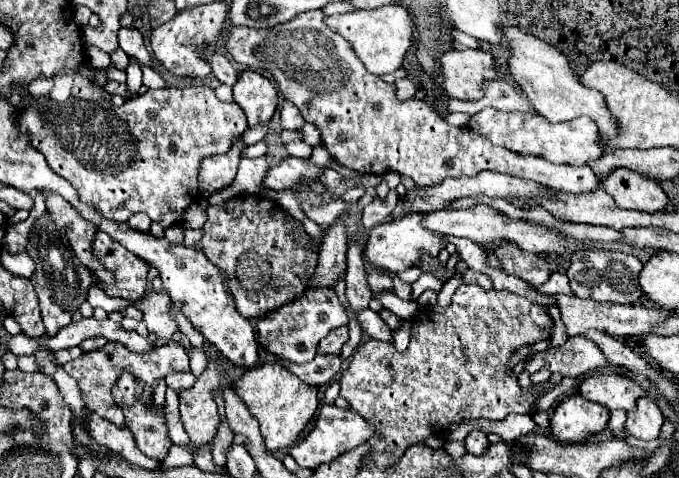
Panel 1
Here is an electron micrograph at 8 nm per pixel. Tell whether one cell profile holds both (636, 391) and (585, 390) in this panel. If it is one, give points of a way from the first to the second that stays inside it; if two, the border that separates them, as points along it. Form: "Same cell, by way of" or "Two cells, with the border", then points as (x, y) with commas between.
Same cell, by way of (625, 399), (591, 387)

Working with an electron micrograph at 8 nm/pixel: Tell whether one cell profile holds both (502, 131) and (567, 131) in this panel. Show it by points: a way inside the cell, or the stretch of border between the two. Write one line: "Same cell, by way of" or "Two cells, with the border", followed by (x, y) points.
Same cell, by way of (534, 143)

